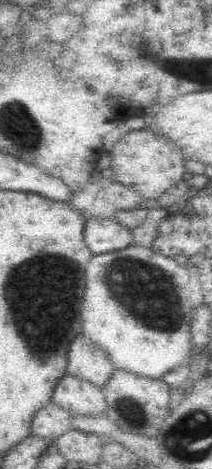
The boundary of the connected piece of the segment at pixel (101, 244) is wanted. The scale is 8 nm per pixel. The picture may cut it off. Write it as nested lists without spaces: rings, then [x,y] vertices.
[[[101,216],[86,220],[83,235],[93,256],[125,249],[143,238],[142,234],[125,227],[113,217]]]

